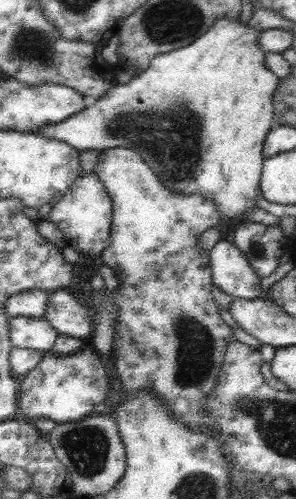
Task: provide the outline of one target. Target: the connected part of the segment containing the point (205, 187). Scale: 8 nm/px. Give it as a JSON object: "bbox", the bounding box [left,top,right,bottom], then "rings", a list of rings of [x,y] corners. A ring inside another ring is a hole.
{"bbox":[35,19,280,224],"rings":[[[217,19],[205,34],[199,36],[191,44],[153,58],[149,63],[149,67],[143,72],[131,77],[128,82],[118,83],[114,87],[107,89],[105,95],[89,101],[88,105],[81,112],[76,112],[59,124],[41,126],[35,133],[67,143],[79,152],[86,150],[102,151],[105,149],[113,149],[114,147],[131,149],[140,154],[143,152],[141,155],[145,163],[155,171],[155,175],[161,179],[161,183],[165,187],[177,193],[197,193],[207,199],[211,199],[217,205],[217,209],[219,209],[219,215],[221,215],[221,220],[223,220],[221,224],[224,224],[224,221],[227,224],[231,224],[231,221],[235,220],[235,218],[241,218],[243,214],[247,214],[254,207],[259,207],[257,206],[257,195],[259,195],[259,183],[263,163],[266,159],[262,154],[262,148],[267,133],[274,127],[273,117],[275,113],[273,112],[273,94],[277,90],[280,78],[275,76],[266,66],[266,52],[257,43],[259,34],[261,34],[261,30],[255,29],[250,24],[239,21],[239,19]]]}

